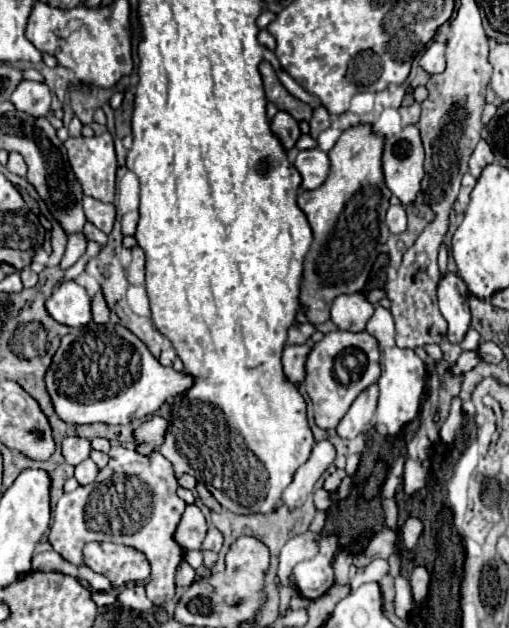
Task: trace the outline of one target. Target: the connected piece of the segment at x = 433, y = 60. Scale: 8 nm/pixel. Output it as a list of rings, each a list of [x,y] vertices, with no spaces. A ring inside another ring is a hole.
[[[434,40],[426,46],[426,50],[420,54],[420,66],[430,74],[438,74],[444,70],[446,66],[446,60],[444,60],[444,50],[446,50],[446,44],[440,42],[440,40]]]

